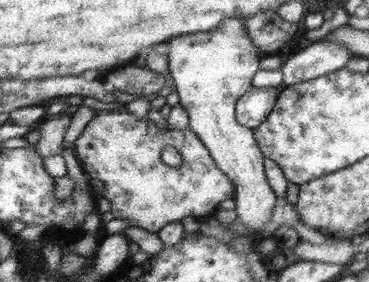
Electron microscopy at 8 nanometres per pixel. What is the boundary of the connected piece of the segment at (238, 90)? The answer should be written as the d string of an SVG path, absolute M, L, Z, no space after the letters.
M238 17L226 18L220 26L212 31L198 32L190 37L182 35L182 37L170 38L166 45L168 46L166 55L168 71L173 80L173 89L180 99L178 104L186 111L189 120L187 129L198 136L198 139L209 150L213 162L232 181L236 219L240 221L240 225L246 227L251 235L258 239L258 235L271 220L276 199L274 199L272 189L266 185L264 169L260 163L262 154L256 140L252 139L253 132L237 123L236 103L242 95L247 94L251 89L252 77L259 69L258 64L261 57L259 50L249 38L244 24Z

